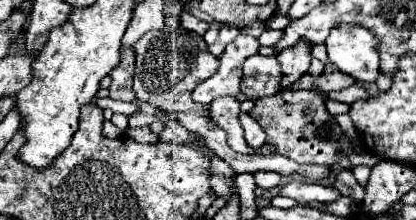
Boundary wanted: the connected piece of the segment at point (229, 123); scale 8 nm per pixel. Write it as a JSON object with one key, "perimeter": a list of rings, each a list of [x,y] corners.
{"perimeter":[[[219,96],[209,104],[209,116],[213,118],[213,122],[223,128],[229,136],[229,144],[233,142],[233,148],[237,152],[243,154],[263,154],[263,156],[275,156],[275,148],[271,148],[269,144],[265,144],[263,148],[259,148],[259,152],[251,152],[251,148],[247,148],[247,142],[243,138],[243,128],[239,126],[239,100],[235,96]]]}

